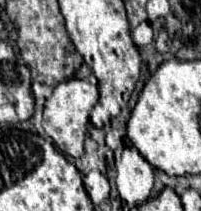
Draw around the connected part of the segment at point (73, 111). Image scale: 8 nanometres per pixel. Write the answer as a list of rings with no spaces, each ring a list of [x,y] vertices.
[[[69,79],[69,81],[61,81],[53,89],[53,95],[45,101],[43,129],[55,141],[57,149],[73,159],[83,155],[83,139],[85,139],[85,131],[89,125],[89,113],[95,107],[97,97],[99,97],[97,85],[91,85],[85,79]]]

